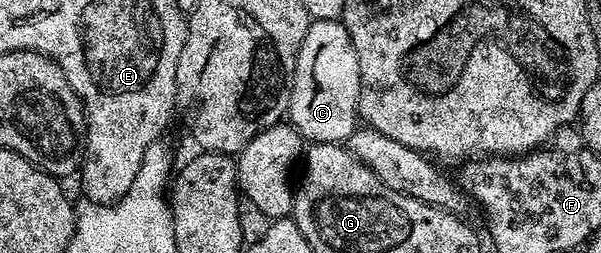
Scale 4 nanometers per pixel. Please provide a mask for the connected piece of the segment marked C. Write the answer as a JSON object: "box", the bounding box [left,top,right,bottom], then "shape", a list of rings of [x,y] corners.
{"box":[289,19,360,143],"shape":[[[316,19],[309,25],[297,53],[289,122],[311,143],[343,143],[360,119],[359,66],[353,41],[339,19]]]}

